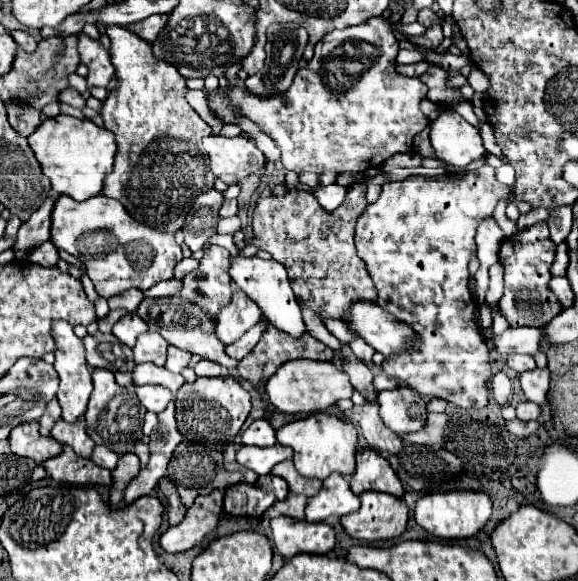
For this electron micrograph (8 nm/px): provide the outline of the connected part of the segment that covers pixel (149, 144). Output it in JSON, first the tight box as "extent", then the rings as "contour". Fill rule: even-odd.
{"extent":[101,25,215,233],"contour":[[[117,25],[109,27],[107,35],[111,39],[111,61],[117,71],[117,89],[111,91],[105,99],[101,115],[105,129],[115,133],[119,149],[115,155],[115,167],[105,177],[101,193],[121,201],[129,215],[139,223],[145,223],[163,233],[175,233],[183,227],[185,215],[193,207],[197,195],[213,189],[215,177],[209,169],[205,153],[201,151],[201,139],[211,135],[211,127],[185,101],[185,79],[173,65],[153,57],[151,43]]]}

